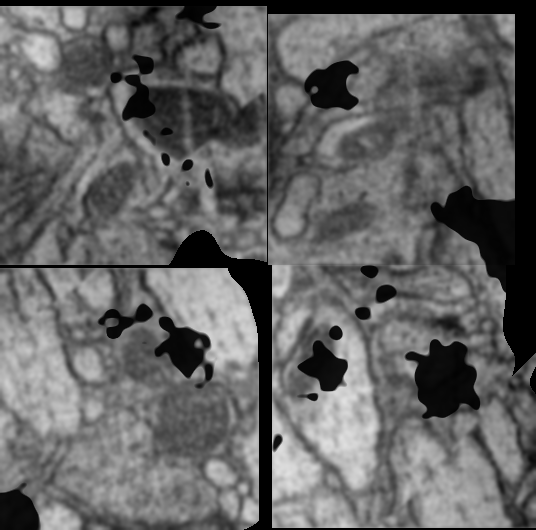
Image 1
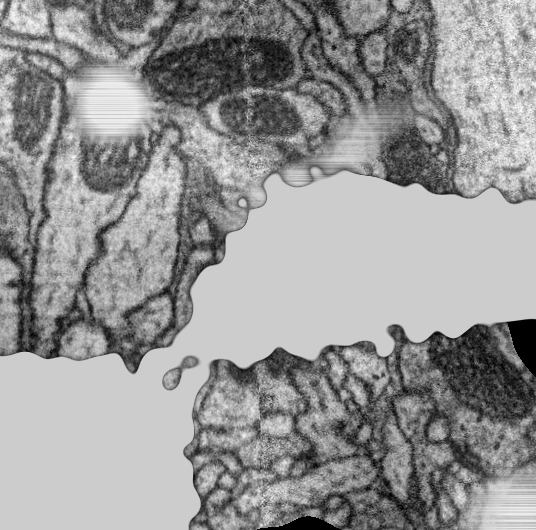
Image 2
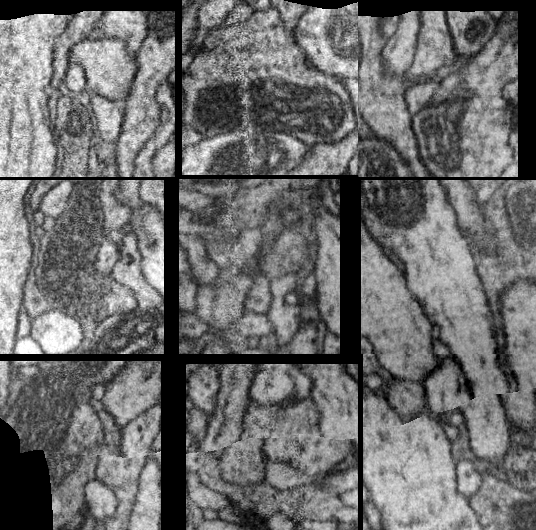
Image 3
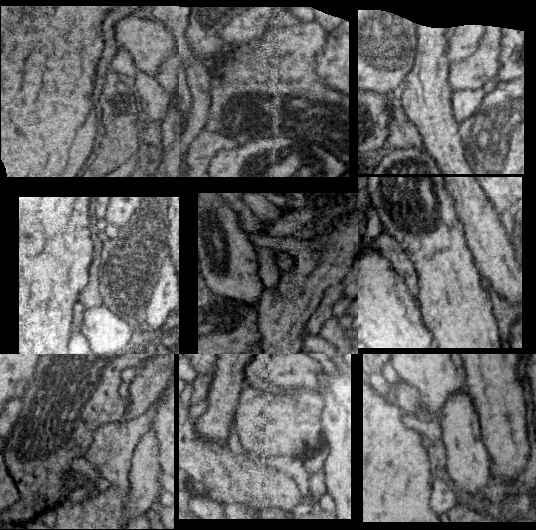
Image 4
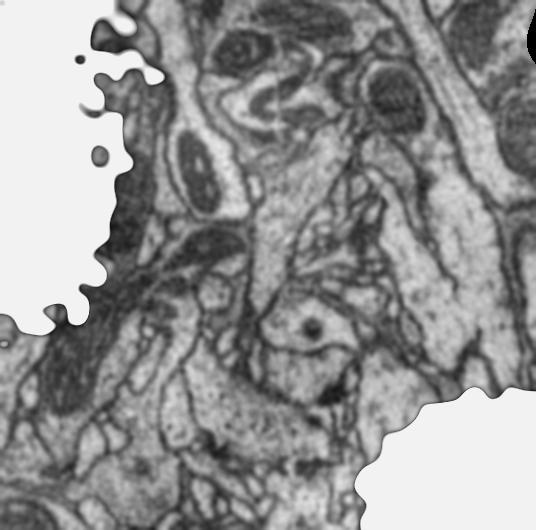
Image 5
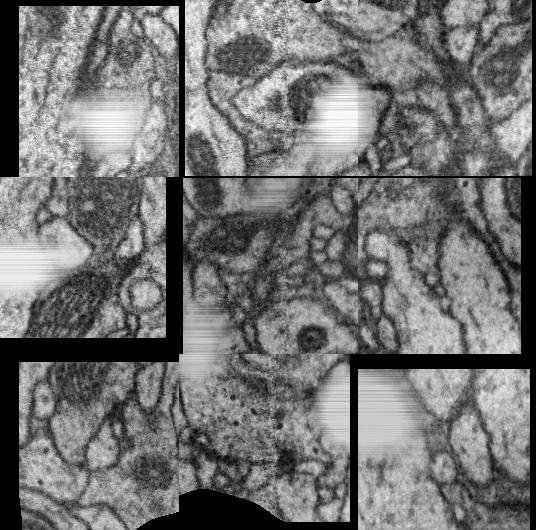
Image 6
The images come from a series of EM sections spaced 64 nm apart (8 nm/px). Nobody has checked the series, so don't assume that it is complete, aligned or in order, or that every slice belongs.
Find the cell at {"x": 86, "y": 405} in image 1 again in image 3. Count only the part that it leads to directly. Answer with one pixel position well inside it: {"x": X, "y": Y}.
{"x": 469, "y": 480}

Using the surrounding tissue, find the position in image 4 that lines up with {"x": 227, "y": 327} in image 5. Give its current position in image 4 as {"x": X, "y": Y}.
{"x": 207, "y": 370}

